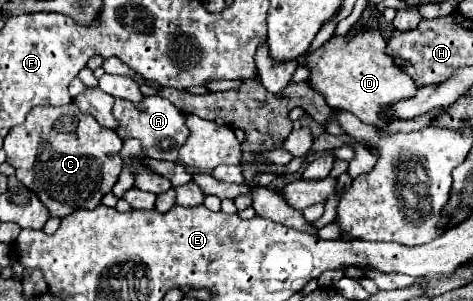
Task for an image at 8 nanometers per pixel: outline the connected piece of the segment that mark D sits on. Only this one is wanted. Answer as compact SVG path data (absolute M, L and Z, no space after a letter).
M362 27L356 35L338 35L326 41L312 53L304 55L304 67L310 69L308 83L314 91L322 93L326 103L336 111L354 113L364 123L386 127L388 121L380 121L376 113L392 101L408 99L416 93L414 81L396 69L392 57L386 55L386 41L376 27Z

